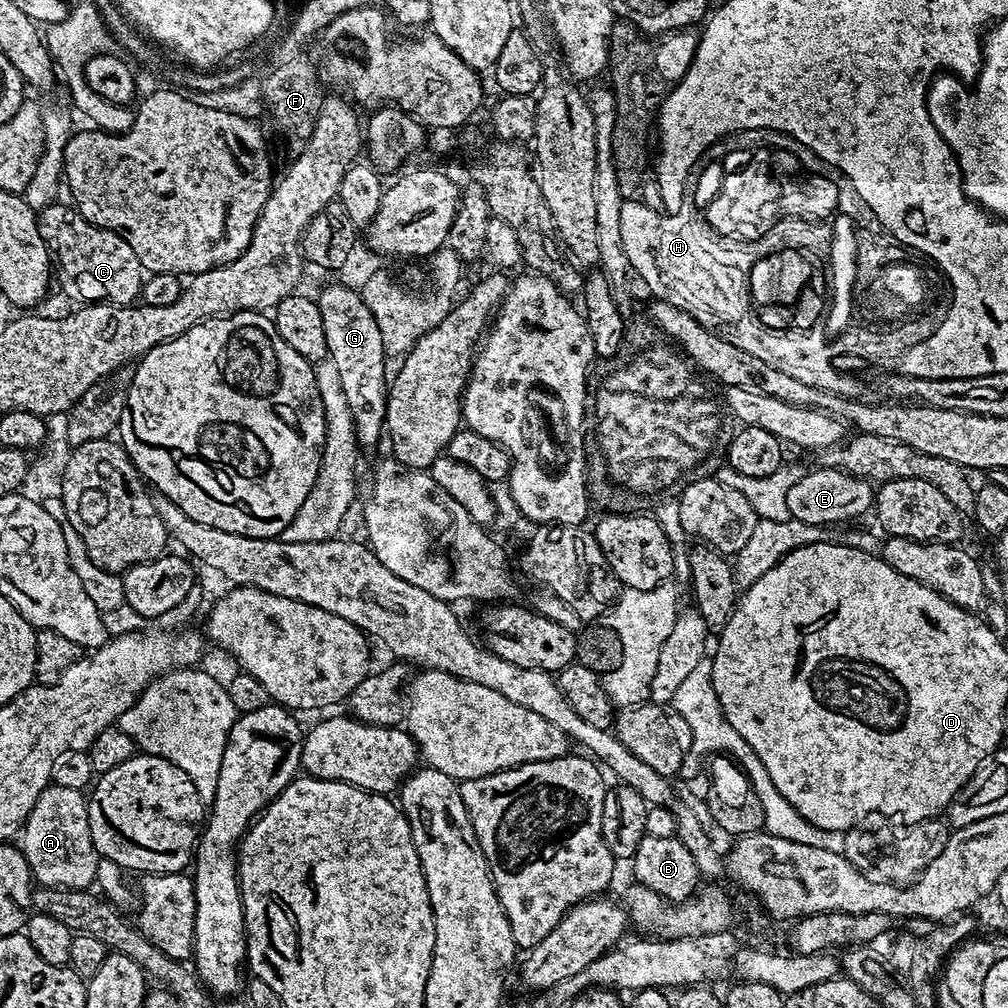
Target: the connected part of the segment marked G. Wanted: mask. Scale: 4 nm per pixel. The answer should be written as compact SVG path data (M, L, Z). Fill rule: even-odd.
M328 284L321 290L320 296L315 297L316 305L322 310L322 331L326 333L326 346L330 364L333 364L334 375L338 382L342 382L342 394L346 394L346 406L350 406L350 414L356 431L356 442L361 449L372 448L386 432L384 419L386 418L386 406L388 405L388 386L390 383L389 361L386 359L384 343L382 342L382 330L378 330L378 322L374 314L366 306L359 291L354 287L347 288L344 284Z

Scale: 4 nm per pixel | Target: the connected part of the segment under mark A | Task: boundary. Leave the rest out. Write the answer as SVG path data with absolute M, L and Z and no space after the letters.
M49 783L42 794L38 794L38 802L34 802L30 810L18 836L18 847L32 867L32 879L37 885L82 892L96 884L100 856L90 838L88 802L81 790Z

